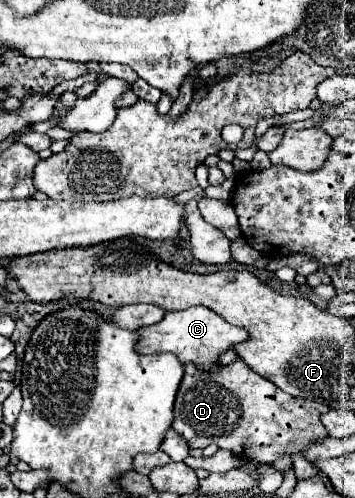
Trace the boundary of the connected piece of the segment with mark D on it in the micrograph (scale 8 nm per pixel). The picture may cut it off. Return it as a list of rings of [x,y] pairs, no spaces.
[[[237,359],[231,365],[217,365],[211,371],[185,365],[171,427],[189,443],[189,449],[205,449],[215,443],[219,449],[227,449],[241,459],[273,463],[283,453],[295,453],[305,449],[311,441],[327,437],[319,419],[327,411],[329,407],[317,401],[281,391],[269,379],[253,373],[245,361]]]

